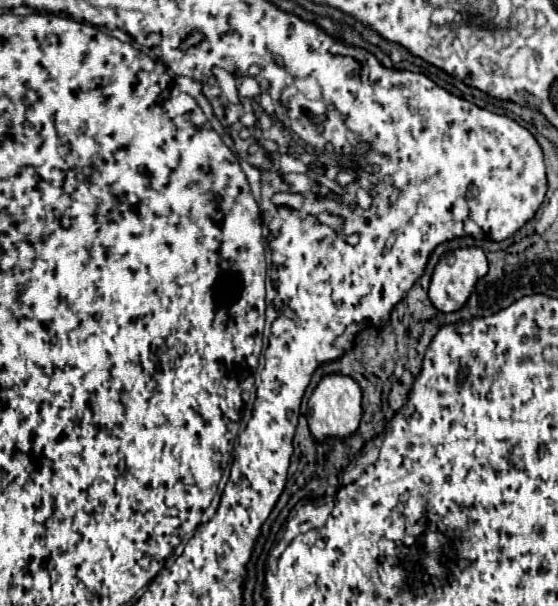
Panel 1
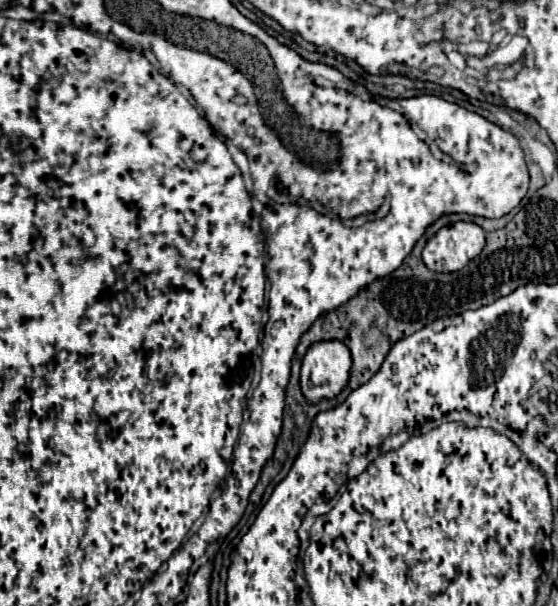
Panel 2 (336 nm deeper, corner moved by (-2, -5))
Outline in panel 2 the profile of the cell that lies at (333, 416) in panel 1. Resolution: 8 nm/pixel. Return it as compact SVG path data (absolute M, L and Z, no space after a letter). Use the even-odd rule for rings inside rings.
M318 341L312 343L302 359L300 369L300 385L302 393L310 403L320 399L330 399L338 395L350 377L350 351L348 347L338 341Z

